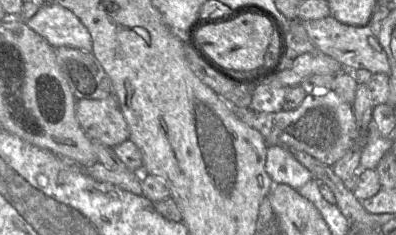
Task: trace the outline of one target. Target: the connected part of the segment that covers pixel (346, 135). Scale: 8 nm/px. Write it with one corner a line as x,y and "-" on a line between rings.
332,90
323,94
308,94
293,110
274,113
234,108
235,115
263,136
267,146
282,146
289,150
306,152
323,164
333,166
359,142
359,131
352,105
345,103

